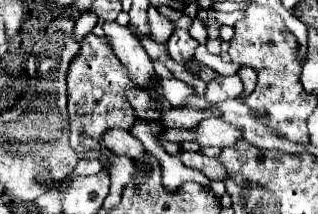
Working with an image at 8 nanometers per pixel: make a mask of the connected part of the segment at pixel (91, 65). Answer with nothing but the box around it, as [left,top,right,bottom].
[67,33,137,157]

